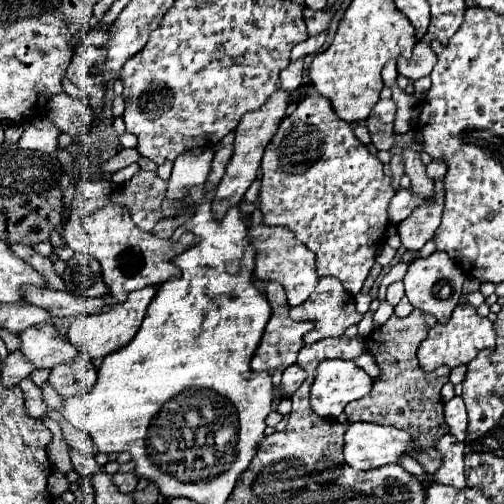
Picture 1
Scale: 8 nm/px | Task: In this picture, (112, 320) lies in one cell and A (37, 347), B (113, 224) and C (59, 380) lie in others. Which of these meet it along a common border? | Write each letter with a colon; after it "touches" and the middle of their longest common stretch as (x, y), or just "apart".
A: touches (72, 343)
B: touches (135, 290)
C: touches (87, 355)

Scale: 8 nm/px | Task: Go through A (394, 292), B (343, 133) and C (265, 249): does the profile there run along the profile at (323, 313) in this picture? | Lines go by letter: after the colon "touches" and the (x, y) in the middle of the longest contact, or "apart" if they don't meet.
A: apart
B: touches (340, 282)
C: touches (309, 296)

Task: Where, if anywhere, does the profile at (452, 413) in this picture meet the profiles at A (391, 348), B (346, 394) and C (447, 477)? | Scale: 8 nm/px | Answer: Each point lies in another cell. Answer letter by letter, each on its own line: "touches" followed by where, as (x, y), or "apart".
A: touches (444, 418)
B: apart
C: touches (455, 437)

